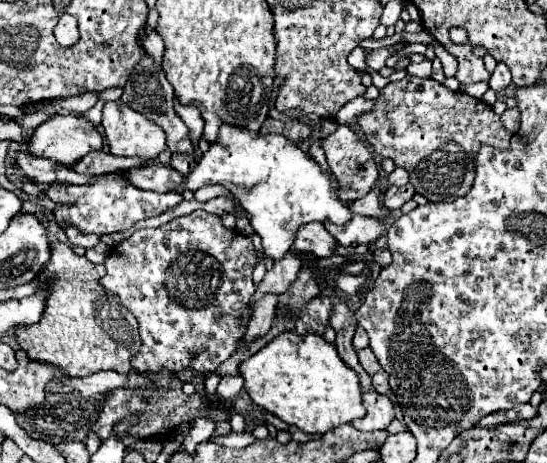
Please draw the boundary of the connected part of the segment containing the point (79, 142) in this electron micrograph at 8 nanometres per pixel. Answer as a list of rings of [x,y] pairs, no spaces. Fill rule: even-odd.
[[[56,115],[56,117],[52,117],[52,119],[48,119],[48,121],[44,121],[42,125],[36,127],[34,139],[32,139],[28,151],[32,155],[46,157],[46,159],[52,159],[52,161],[62,163],[62,165],[74,165],[88,151],[102,149],[102,147],[104,147],[102,135],[98,133],[98,129],[86,117],[78,117],[78,115]]]

